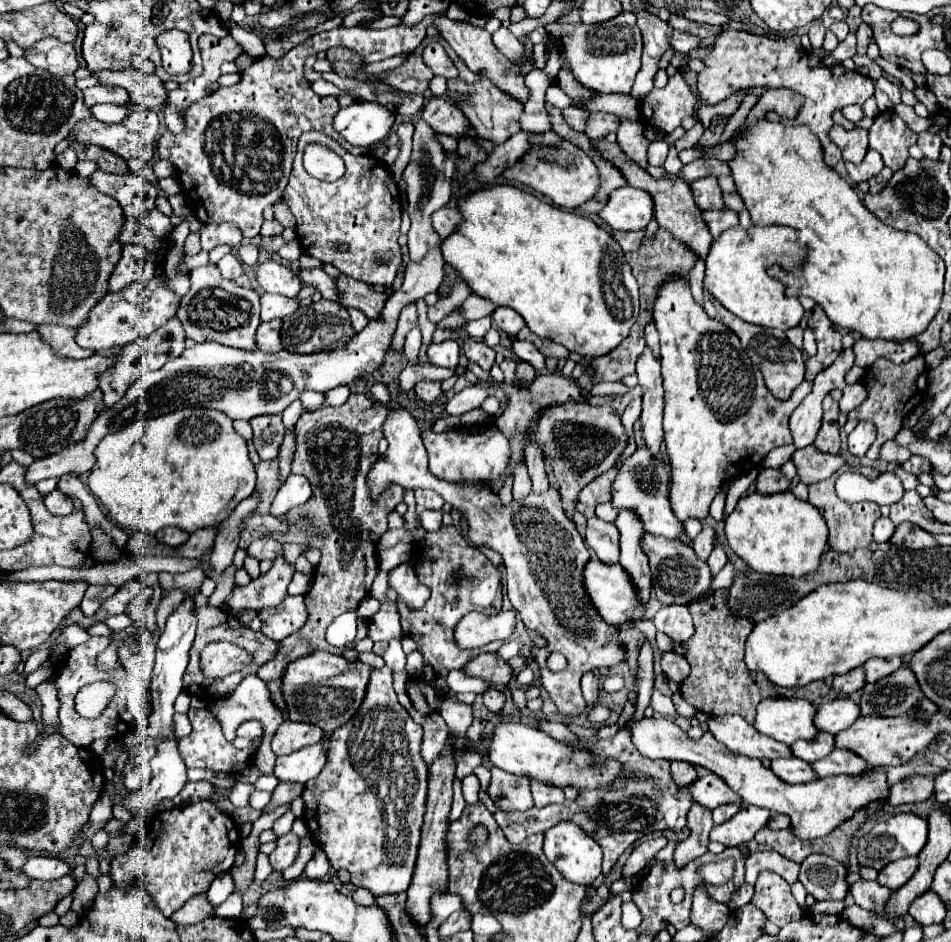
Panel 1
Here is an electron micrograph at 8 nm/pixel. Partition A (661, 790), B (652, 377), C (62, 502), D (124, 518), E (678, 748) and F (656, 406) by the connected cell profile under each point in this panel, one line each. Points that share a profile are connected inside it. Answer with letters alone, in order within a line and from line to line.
A
B F
C
D
E

